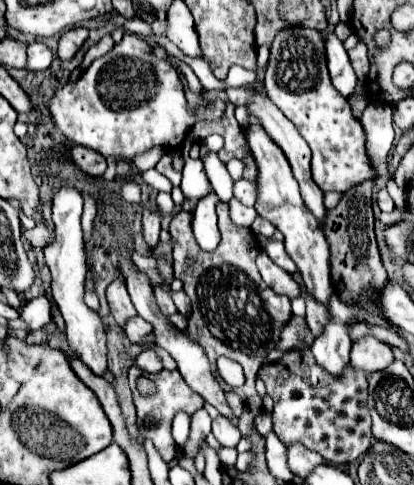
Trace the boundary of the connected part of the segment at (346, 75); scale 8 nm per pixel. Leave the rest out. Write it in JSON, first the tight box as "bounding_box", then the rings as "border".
{"bounding_box":[323,32,357,98],"border":[[[327,32],[323,36],[323,42],[325,42],[325,52],[327,52],[327,68],[329,68],[331,82],[347,98],[353,94],[355,84],[357,84],[357,76],[349,64],[347,50],[343,48],[343,42],[335,36],[335,32]]]}

